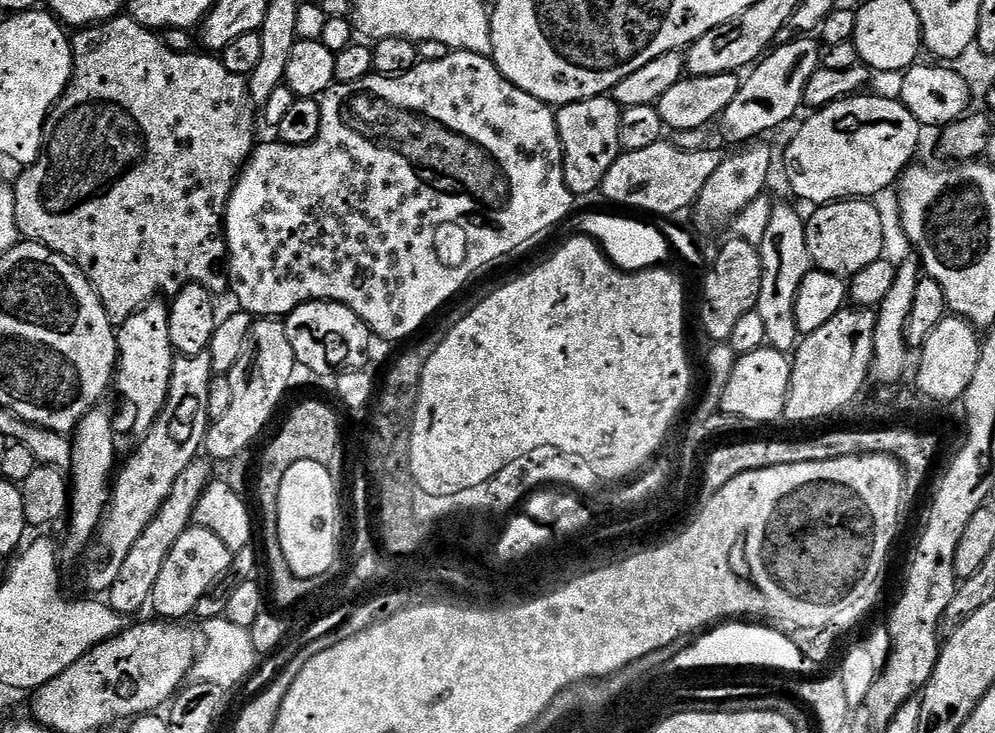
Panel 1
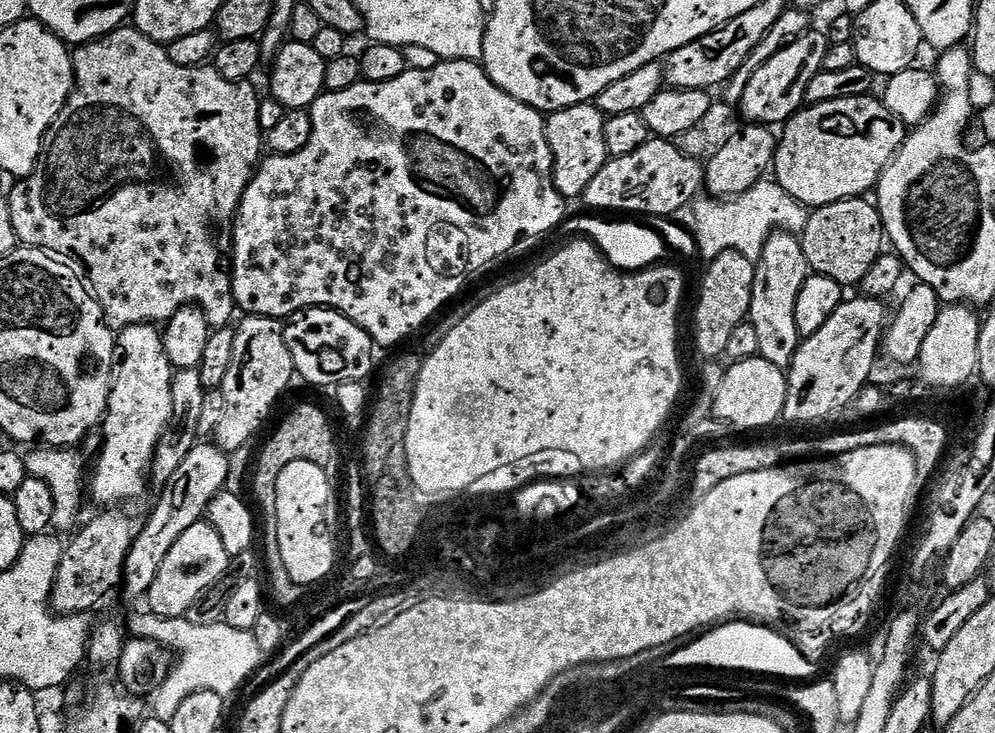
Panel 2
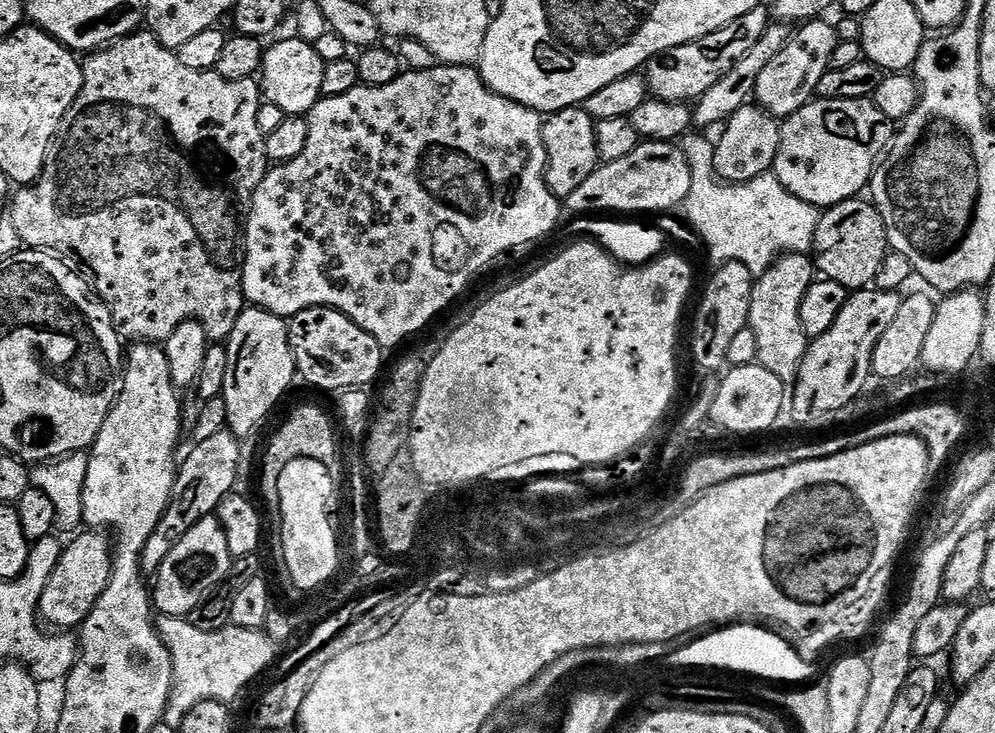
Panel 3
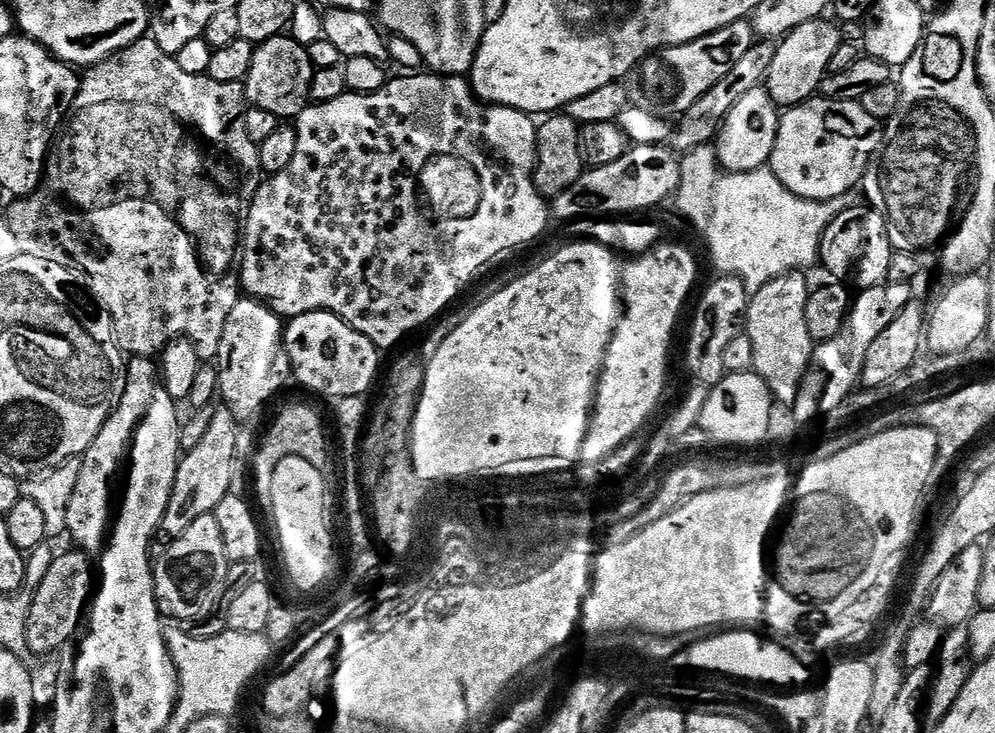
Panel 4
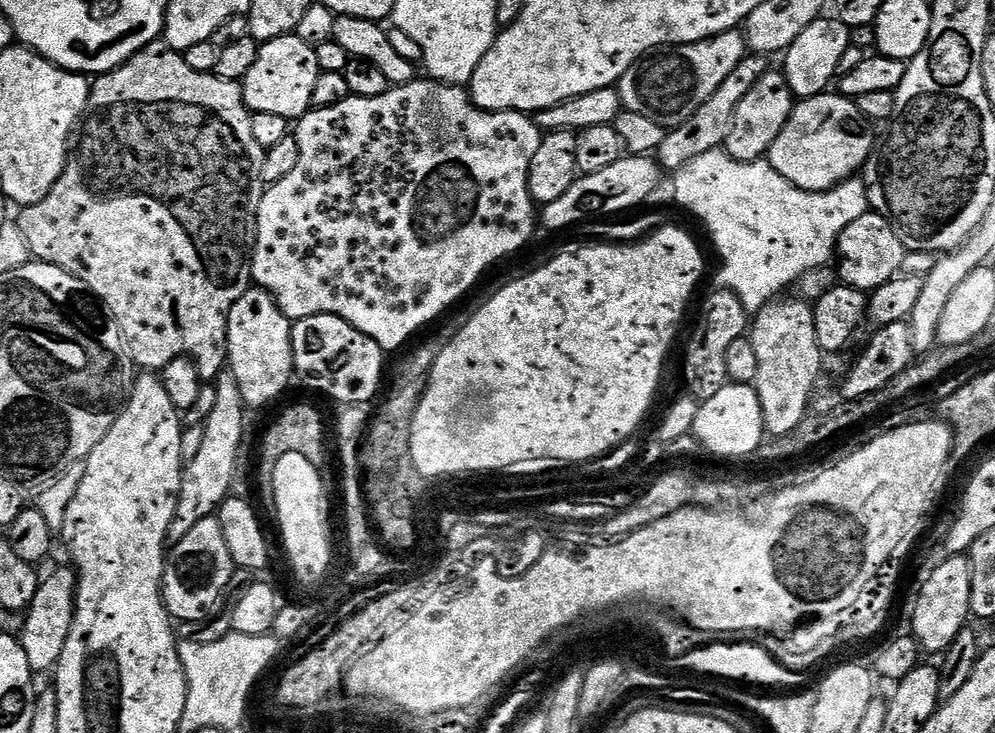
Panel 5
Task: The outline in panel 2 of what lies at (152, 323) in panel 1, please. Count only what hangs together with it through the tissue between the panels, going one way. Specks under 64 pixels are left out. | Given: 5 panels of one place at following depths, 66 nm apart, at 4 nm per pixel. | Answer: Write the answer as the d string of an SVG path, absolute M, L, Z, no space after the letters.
M135 324L118 333L118 363L112 378L112 393L108 399L108 410L102 421L104 445L96 460L96 473L90 476L90 496L100 506L116 506L120 500L136 500L144 492L152 471L152 459L162 434L172 422L172 377L174 369L170 358L166 358L161 329L154 324Z

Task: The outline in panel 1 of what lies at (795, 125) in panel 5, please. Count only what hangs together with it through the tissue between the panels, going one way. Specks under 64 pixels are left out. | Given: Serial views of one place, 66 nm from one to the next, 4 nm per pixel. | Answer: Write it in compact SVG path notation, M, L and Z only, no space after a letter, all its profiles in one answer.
M868 95L848 96L845 100L815 109L809 115L812 117L793 134L784 152L784 176L798 199L805 200L811 206L823 206L838 200L876 198L891 184L893 187L903 176L905 168L917 159L916 147L920 144L922 125L914 118L914 114L910 114L910 110L906 110L899 99Z

